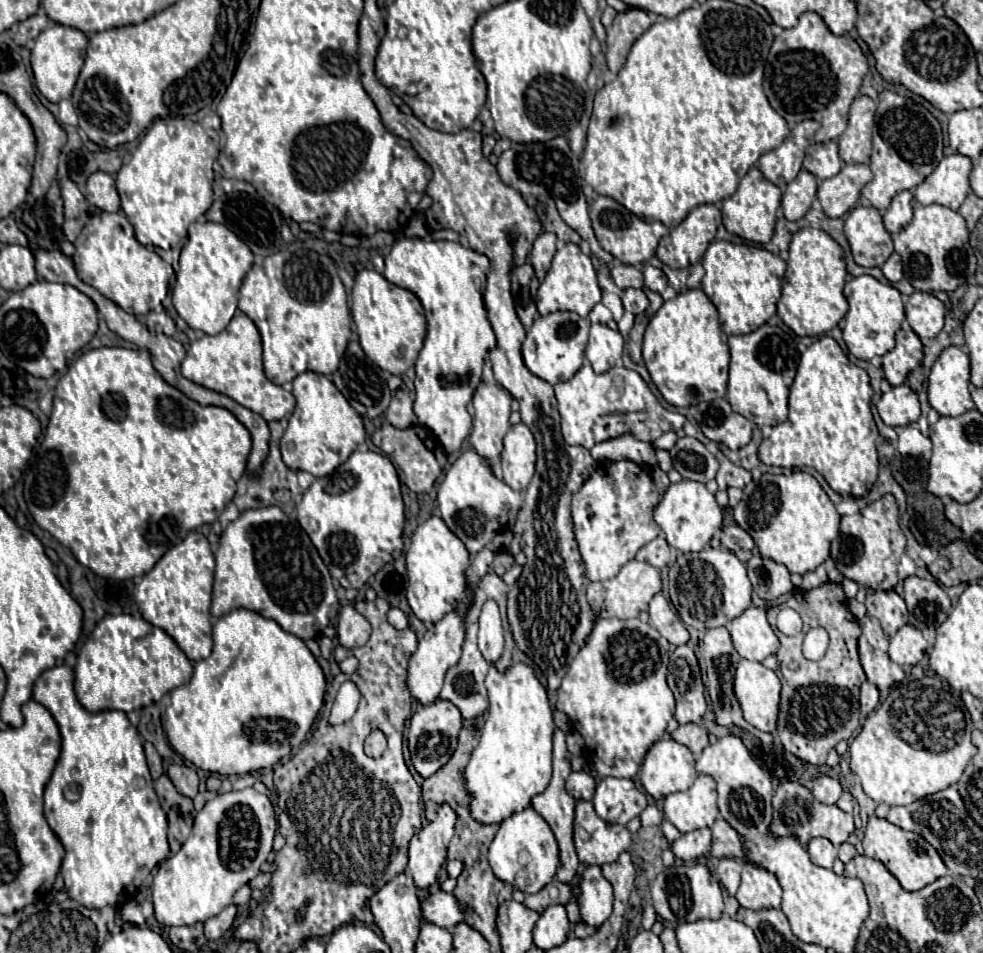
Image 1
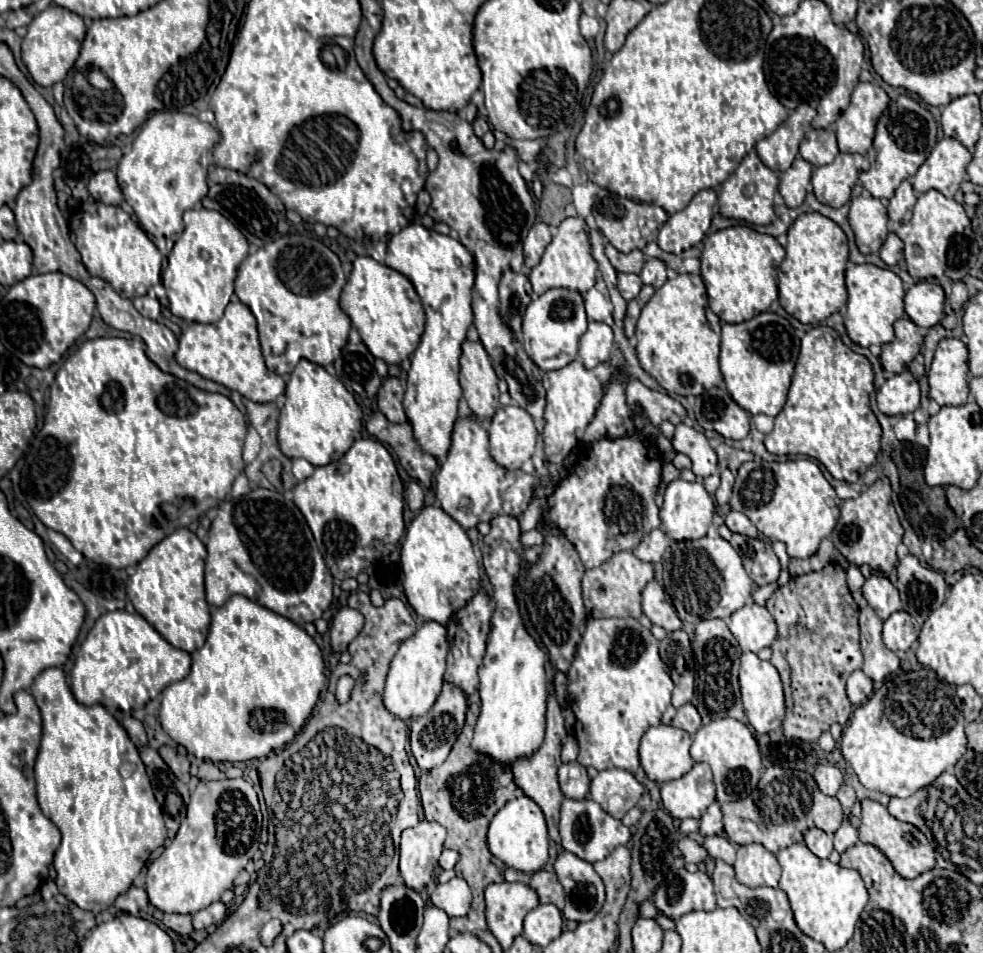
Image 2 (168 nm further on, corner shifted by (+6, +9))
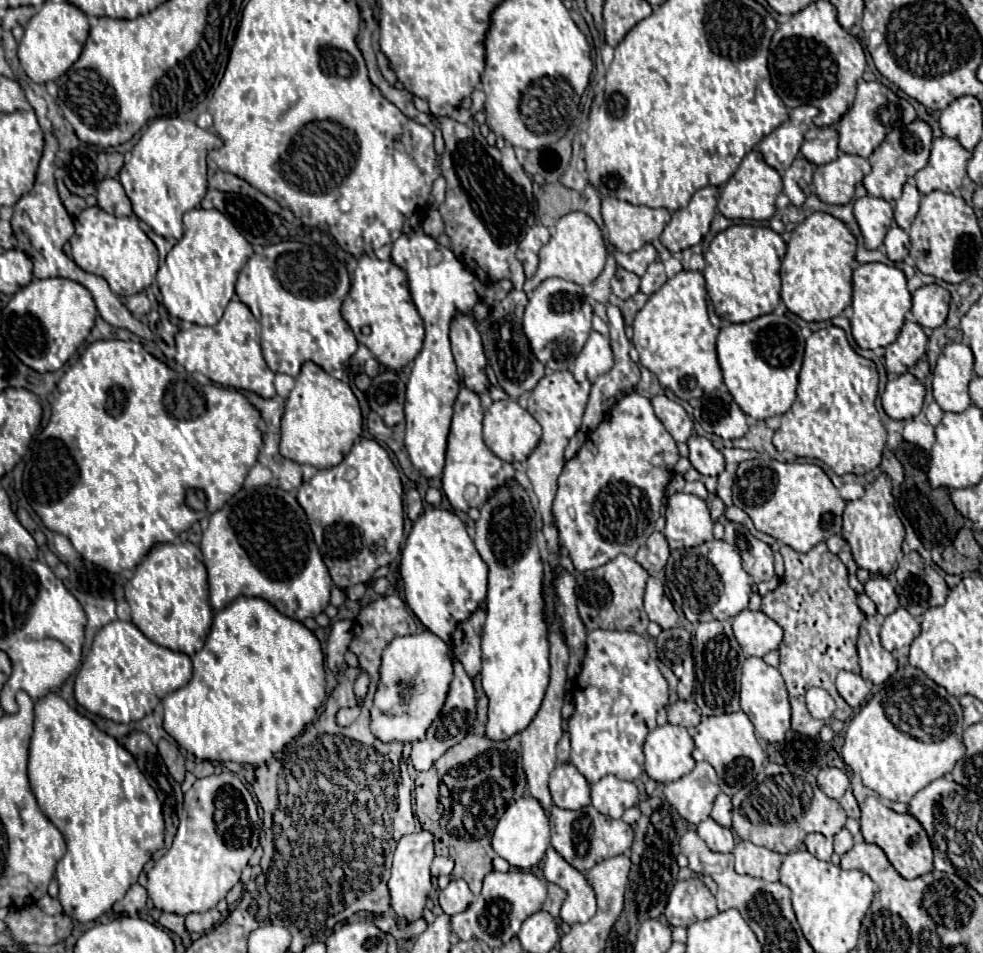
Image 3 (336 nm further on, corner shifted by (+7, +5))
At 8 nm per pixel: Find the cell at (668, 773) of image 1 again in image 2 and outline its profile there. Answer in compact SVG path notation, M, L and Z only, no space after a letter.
M654 726L640 740L640 766L652 782L670 782L690 772L690 736L680 728Z

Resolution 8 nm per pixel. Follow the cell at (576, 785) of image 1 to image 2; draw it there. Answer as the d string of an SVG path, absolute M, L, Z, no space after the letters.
M578 762L562 764L560 770L558 770L558 782L560 782L560 788L562 788L564 796L566 798L574 798L574 800L586 798L588 788L590 788L588 772Z

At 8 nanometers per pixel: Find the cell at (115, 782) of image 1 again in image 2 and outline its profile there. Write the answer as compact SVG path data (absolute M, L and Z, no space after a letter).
M62 668L42 670L32 684L32 696L40 706L44 728L36 758L37 801L46 818L62 832L62 844L54 854L58 890L82 910L100 914L124 894L138 876L148 856L166 840L162 808L154 798L144 764L124 726L102 706L82 706L72 696Z

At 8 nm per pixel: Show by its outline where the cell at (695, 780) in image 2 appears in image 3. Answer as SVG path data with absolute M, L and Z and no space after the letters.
M697 762L693 772L665 784L663 794L687 822L699 824L709 818L713 802L719 794L715 768L709 762Z

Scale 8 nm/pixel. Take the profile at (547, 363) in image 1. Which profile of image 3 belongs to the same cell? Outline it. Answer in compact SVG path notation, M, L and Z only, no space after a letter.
M547 278L533 290L533 296L525 306L523 332L531 344L533 354L545 364L545 368L567 370L585 346L585 340L591 332L591 320L583 310L583 304L583 286L563 278Z

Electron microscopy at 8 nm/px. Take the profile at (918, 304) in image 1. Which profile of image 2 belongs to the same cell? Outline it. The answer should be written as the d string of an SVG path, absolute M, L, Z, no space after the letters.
M918 282L904 296L908 318L920 328L932 328L940 322L944 308L944 290L938 284Z

